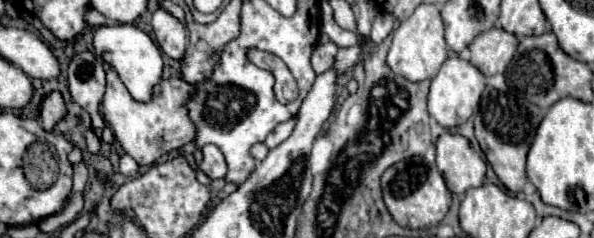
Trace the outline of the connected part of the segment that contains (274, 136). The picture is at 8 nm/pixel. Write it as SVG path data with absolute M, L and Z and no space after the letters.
M290 118L290 120L286 120L286 122L278 124L278 126L268 134L268 138L266 138L266 142L264 142L264 144L266 144L268 148L276 148L280 142L284 142L284 140L292 134L294 124L296 124L296 118Z

